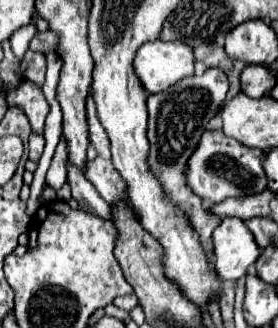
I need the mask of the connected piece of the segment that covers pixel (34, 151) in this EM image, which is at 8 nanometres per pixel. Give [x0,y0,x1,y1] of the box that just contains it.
[29,132,45,162]

